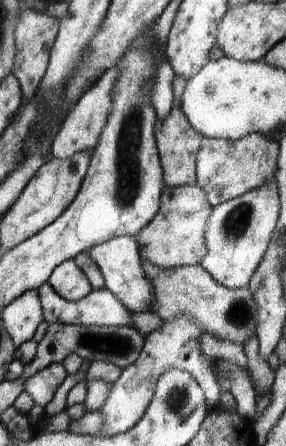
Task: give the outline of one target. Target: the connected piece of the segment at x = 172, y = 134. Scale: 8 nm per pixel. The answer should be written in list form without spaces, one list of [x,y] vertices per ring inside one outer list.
[[[175,76],[173,94],[175,100],[170,114],[156,124],[158,129],[160,160],[163,161],[164,181],[168,187],[195,186],[198,184],[198,155],[202,150],[203,134],[198,132],[187,120],[182,108],[182,96],[187,80],[182,76]]]

